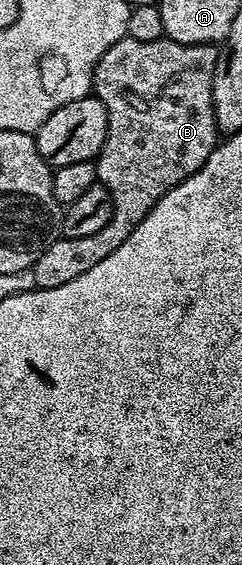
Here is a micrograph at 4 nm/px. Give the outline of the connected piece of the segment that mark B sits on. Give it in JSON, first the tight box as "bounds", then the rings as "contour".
{"bounds":[31,38,219,289],"contour":[[[124,38],[111,45],[103,57],[99,57],[99,65],[95,65],[92,94],[107,109],[107,137],[103,149],[95,160],[97,164],[97,182],[103,184],[111,193],[113,212],[111,221],[99,229],[99,233],[91,233],[91,237],[75,237],[56,239],[35,261],[31,270],[35,273],[37,287],[55,289],[59,285],[67,285],[67,281],[75,281],[87,269],[99,265],[110,253],[115,253],[131,233],[135,233],[135,225],[155,209],[155,205],[175,185],[187,181],[211,157],[217,148],[219,132],[213,108],[213,74],[217,64],[218,48],[212,43],[180,43],[174,39],[163,38],[159,41],[135,41]]]}

